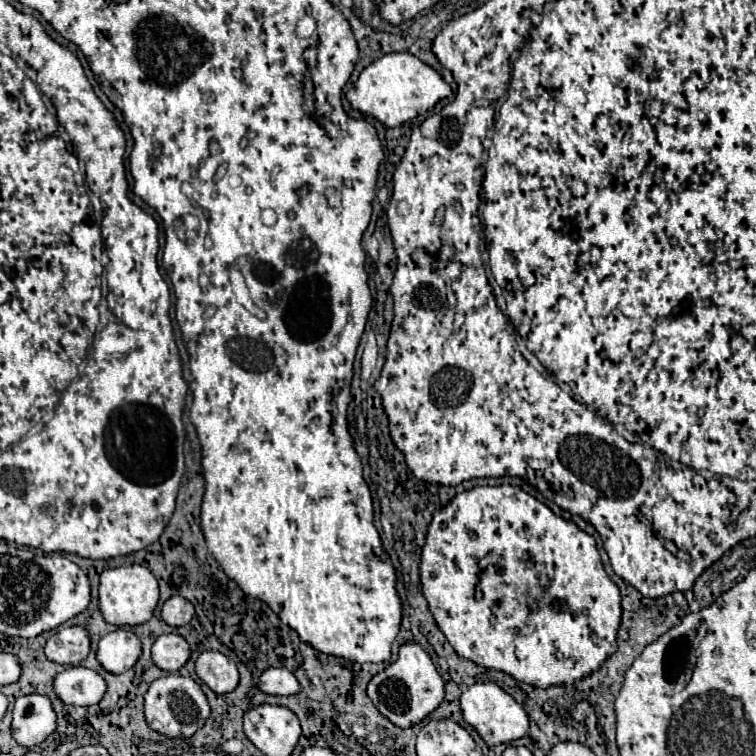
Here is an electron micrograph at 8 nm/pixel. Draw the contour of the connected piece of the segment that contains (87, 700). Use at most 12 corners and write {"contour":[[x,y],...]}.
{"contour":[[90,668],[54,678],[56,694],[72,706],[98,704],[106,680]]}

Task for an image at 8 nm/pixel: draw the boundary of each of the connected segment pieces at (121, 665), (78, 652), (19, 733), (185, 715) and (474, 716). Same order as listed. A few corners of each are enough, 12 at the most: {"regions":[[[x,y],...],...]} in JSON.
{"regions":[[[116,628],[98,644],[98,660],[112,674],[132,668],[142,642]],[[82,626],[62,628],[46,642],[52,662],[78,666],[90,652]],[[42,694],[14,704],[12,734],[38,746],[56,730],[56,710]],[[180,674],[144,696],[150,728],[192,736],[210,716],[198,682]],[[494,682],[462,692],[464,720],[488,746],[514,742],[530,718]]]}

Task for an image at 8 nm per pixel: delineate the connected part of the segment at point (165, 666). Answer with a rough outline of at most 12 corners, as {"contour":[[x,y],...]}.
{"contour":[[162,634],[152,660],[164,672],[178,672],[190,660],[180,634]]}

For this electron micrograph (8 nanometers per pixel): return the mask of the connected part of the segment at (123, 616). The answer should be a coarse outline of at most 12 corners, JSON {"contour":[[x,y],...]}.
{"contour":[[128,564],[100,576],[100,612],[108,624],[148,622],[158,580]]}

